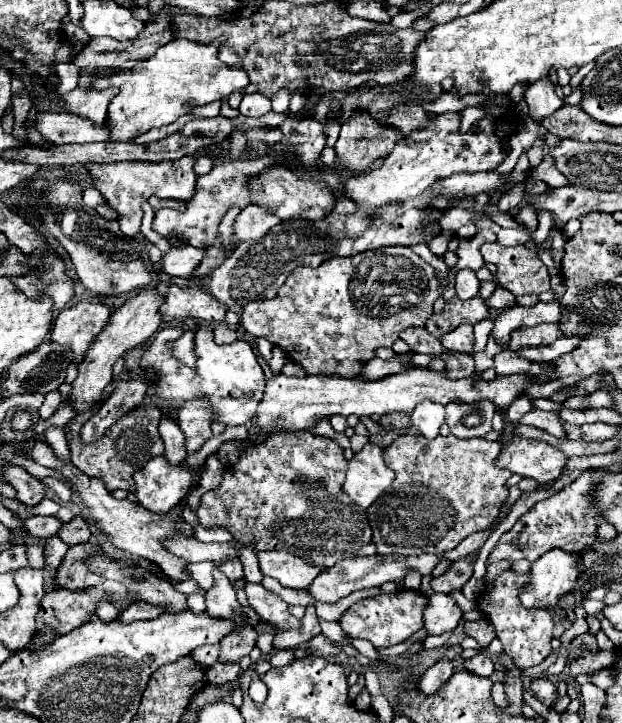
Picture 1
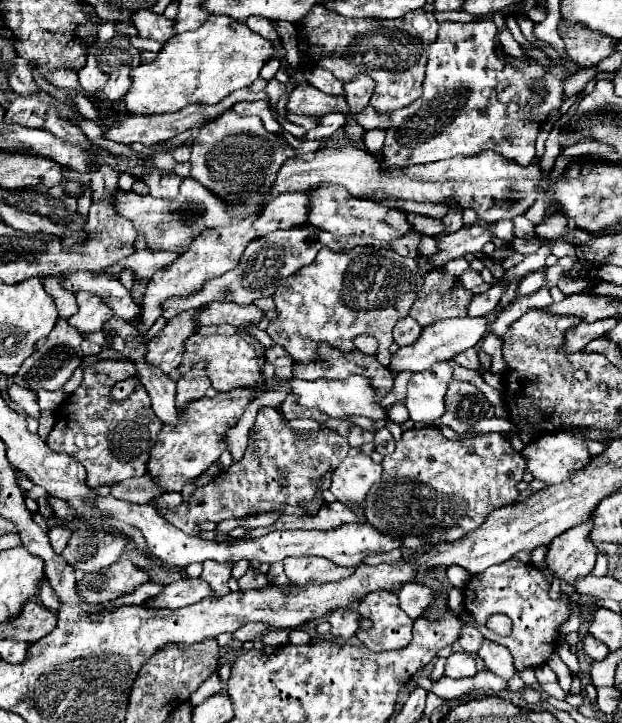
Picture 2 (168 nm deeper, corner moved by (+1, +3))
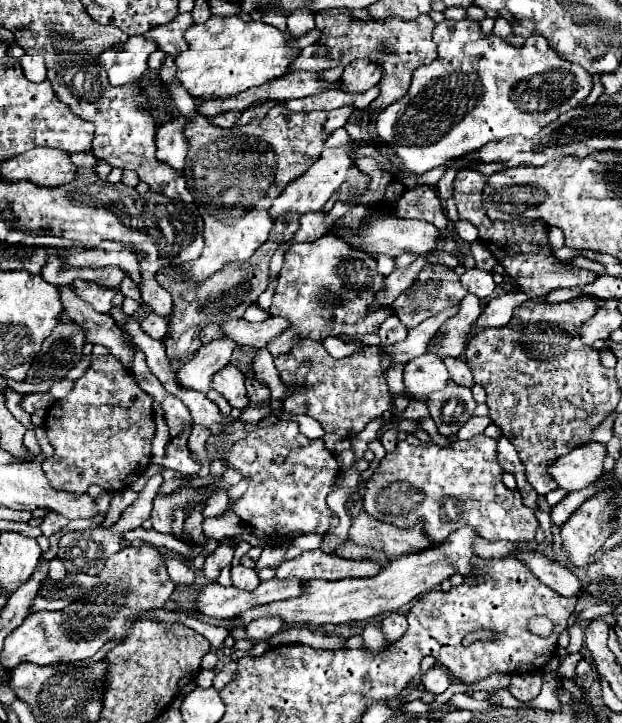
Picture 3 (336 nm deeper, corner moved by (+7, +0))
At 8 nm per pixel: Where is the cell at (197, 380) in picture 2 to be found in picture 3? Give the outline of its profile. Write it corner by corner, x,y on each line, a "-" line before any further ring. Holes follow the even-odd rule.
226,334
218,340
212,340
210,344
202,346
196,352
196,356
178,370
180,384
184,388
192,388
192,390
206,394
210,390
212,376
228,364
234,348
236,348
236,342

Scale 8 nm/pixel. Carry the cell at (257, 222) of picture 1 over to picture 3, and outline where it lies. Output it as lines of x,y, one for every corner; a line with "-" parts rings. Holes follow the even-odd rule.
324,148
324,152
320,154
320,158
302,174
298,176
294,182
290,182
284,192
274,200
270,214
272,218
278,218
290,210
306,214
306,212
318,212
322,210
322,206
330,200
330,196
338,190
338,186
344,182
348,168
354,164
354,158
350,154
350,150
344,148

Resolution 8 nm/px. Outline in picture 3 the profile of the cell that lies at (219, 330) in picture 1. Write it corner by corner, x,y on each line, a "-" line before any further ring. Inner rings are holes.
208,324
208,326
200,332
200,340
202,340
204,344
208,344
208,342
212,342
214,338
220,338
220,334
222,334
220,324

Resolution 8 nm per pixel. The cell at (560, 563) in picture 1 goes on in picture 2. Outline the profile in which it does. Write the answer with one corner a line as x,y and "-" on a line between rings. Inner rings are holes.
582,523
554,537
544,557
544,569
552,577
574,585
574,581
586,577
594,569
596,547
588,541
590,527
590,523

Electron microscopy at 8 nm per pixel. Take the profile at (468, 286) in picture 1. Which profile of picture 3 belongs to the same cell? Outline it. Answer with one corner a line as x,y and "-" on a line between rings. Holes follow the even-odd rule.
472,268
468,270
466,274
462,274
462,284
464,288
468,288
468,292
476,294
480,300
482,298
490,298
494,290
488,290
488,288
494,288
494,280
492,280
492,274
490,272
484,272
480,268

